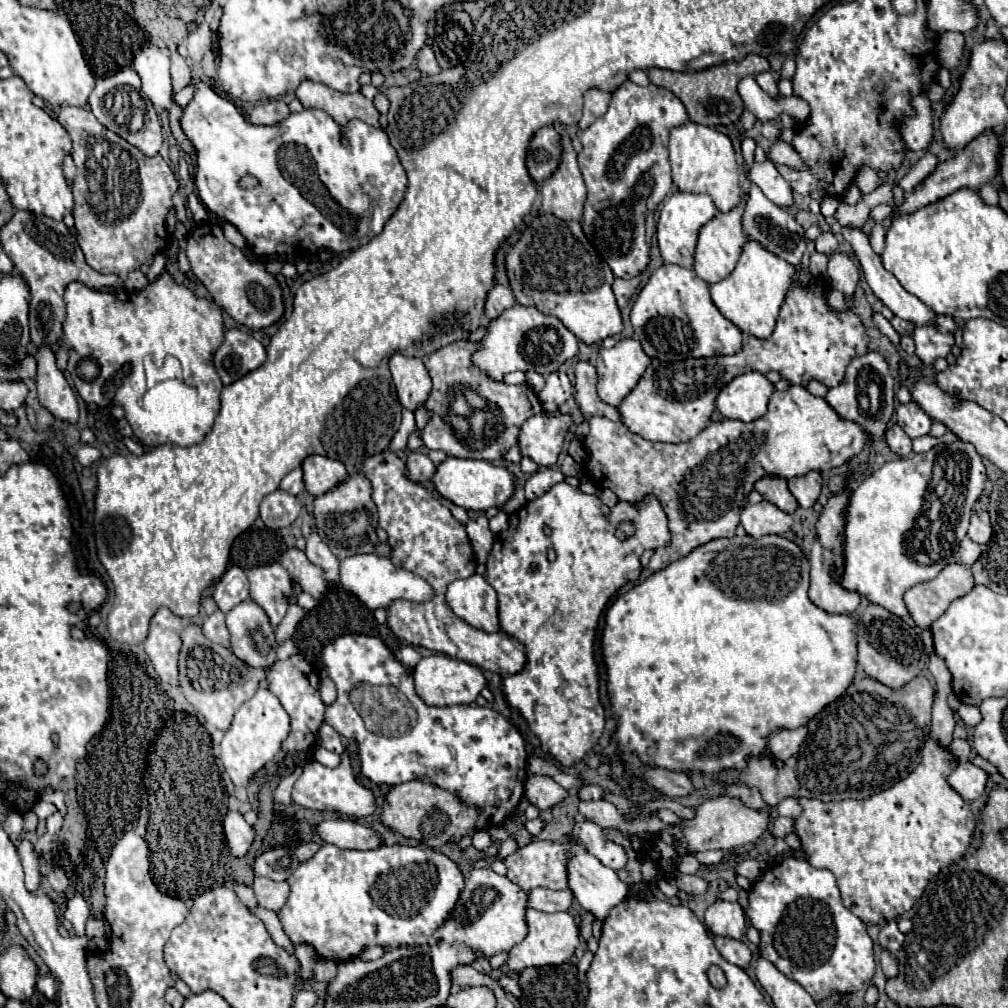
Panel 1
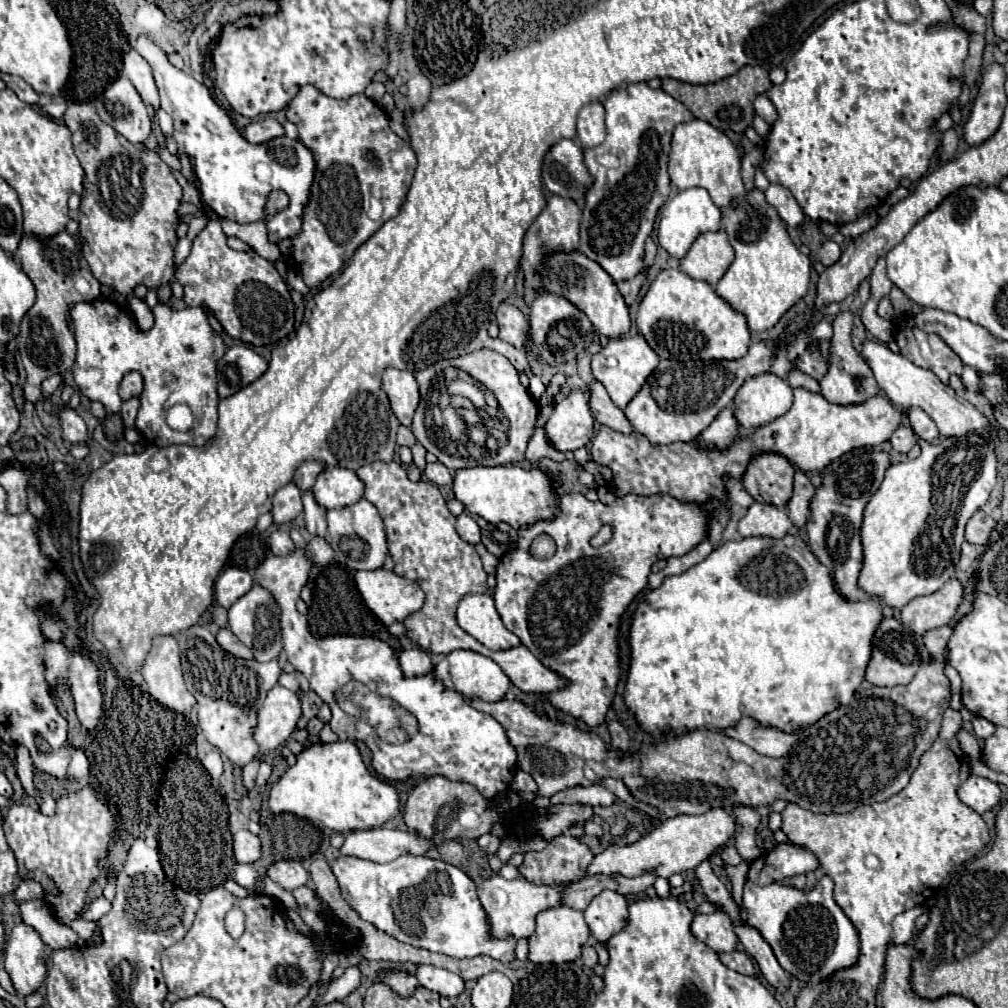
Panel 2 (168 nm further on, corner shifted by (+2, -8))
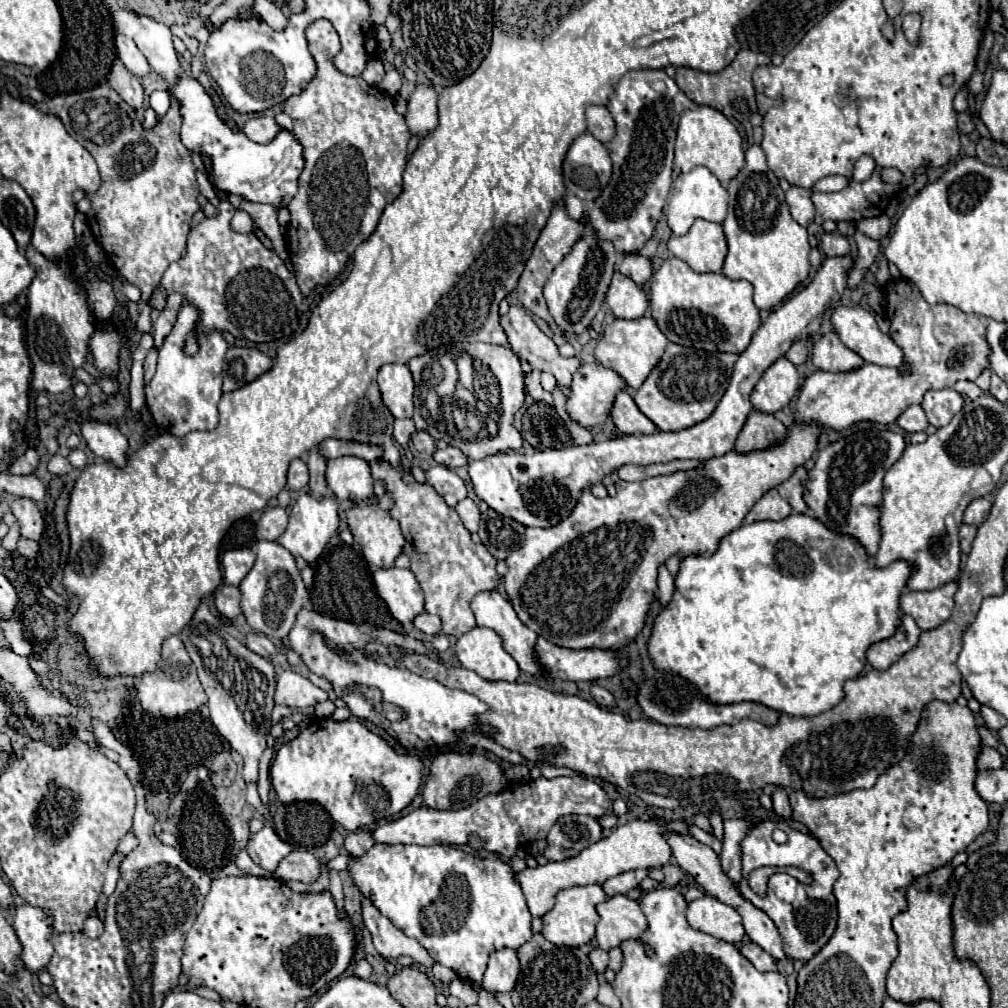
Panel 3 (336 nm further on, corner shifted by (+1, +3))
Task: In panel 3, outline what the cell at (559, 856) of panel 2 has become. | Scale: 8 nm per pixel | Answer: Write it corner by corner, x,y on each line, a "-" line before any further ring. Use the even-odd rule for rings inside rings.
567,815
559,821
561,823
555,823
547,835
547,849
543,855
549,861
563,861
575,857
579,851
593,845
603,835
595,817

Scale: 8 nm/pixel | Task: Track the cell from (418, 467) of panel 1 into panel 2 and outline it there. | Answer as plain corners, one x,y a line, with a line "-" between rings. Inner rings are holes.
436,462
436,464
426,464
424,474
426,474
426,478
428,478
430,482
434,482
434,484
438,484
438,486
448,486
448,484
454,482
452,472
450,472
444,464
440,464
440,462

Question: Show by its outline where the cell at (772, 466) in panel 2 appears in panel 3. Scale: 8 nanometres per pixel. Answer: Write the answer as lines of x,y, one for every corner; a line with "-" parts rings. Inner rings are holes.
751,411
747,417
747,423
743,425
735,451
737,453
753,453
753,451
763,451
775,445
781,445
787,437
787,429
781,421
773,419
773,415
765,415
759,411

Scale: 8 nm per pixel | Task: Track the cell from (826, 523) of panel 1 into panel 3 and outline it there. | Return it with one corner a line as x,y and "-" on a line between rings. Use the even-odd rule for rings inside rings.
859,423
851,431
851,435
819,451
815,467
809,471
803,499
813,511
813,517
827,525
827,529
855,537
865,547
867,555
873,557
881,539
877,507
881,503
883,475
901,457
905,439
901,433
893,433
877,423

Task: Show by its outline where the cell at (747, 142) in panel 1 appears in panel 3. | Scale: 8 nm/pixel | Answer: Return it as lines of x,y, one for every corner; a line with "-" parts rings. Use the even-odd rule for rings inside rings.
697,219
687,235
671,237
669,239
669,251
687,261
689,267
697,273
721,273
723,261
727,255
727,239
723,227
715,227
715,223
707,223
709,227
703,227
703,219

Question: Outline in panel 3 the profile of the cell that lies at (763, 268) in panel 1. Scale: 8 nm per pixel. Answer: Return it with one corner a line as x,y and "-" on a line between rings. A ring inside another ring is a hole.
759,145
745,151
745,167
731,179
729,215
723,221
729,253
723,275
737,281
745,279
753,285
753,299
761,311
777,307
803,279
809,275
809,243
807,231
791,219
785,193
777,183
775,173
765,163
765,153

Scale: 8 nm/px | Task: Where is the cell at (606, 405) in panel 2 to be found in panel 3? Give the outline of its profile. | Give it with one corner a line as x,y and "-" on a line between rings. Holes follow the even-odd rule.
627,391
619,393
615,397
615,405
611,409
611,417
615,427
625,435
643,435
643,433
655,433
657,427
637,409
635,401

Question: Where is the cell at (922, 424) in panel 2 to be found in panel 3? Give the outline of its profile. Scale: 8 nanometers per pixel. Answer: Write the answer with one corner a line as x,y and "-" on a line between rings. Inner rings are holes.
941,389
941,391
927,391
925,399
921,403
929,423
933,427
945,427
953,415
957,415
963,407
963,395
953,389

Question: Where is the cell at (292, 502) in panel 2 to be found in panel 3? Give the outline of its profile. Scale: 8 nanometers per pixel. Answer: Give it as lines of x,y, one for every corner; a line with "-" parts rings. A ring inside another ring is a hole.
295,459
289,465
289,473
287,473
287,489
289,491
301,491
309,481
309,473
307,473
307,465
303,459

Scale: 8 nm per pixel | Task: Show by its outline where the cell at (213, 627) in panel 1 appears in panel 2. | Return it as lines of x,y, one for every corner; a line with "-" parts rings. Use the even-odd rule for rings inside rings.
222,628
222,630
218,632
216,640
218,640
218,644
222,644
222,648
224,648
226,652
230,652
230,654
234,654
234,656
238,656
238,658
248,658
248,660
254,658
252,650
246,648
246,646
244,646
230,630
226,630
226,628

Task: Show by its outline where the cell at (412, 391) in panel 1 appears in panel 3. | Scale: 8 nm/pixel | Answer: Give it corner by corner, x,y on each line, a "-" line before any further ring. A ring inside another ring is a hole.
383,365
377,377
383,403
397,419
413,417
413,393
415,383
407,365

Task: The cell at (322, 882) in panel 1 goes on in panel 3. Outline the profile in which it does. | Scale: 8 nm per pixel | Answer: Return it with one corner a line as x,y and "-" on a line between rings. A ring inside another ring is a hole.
373,845
363,857
349,863
349,873
363,897
367,897
405,935
415,937
427,947
437,963
457,971
461,979
479,983
493,951
521,947
533,937
531,913
525,905
523,891
513,879
513,869
501,859
481,859
451,845

